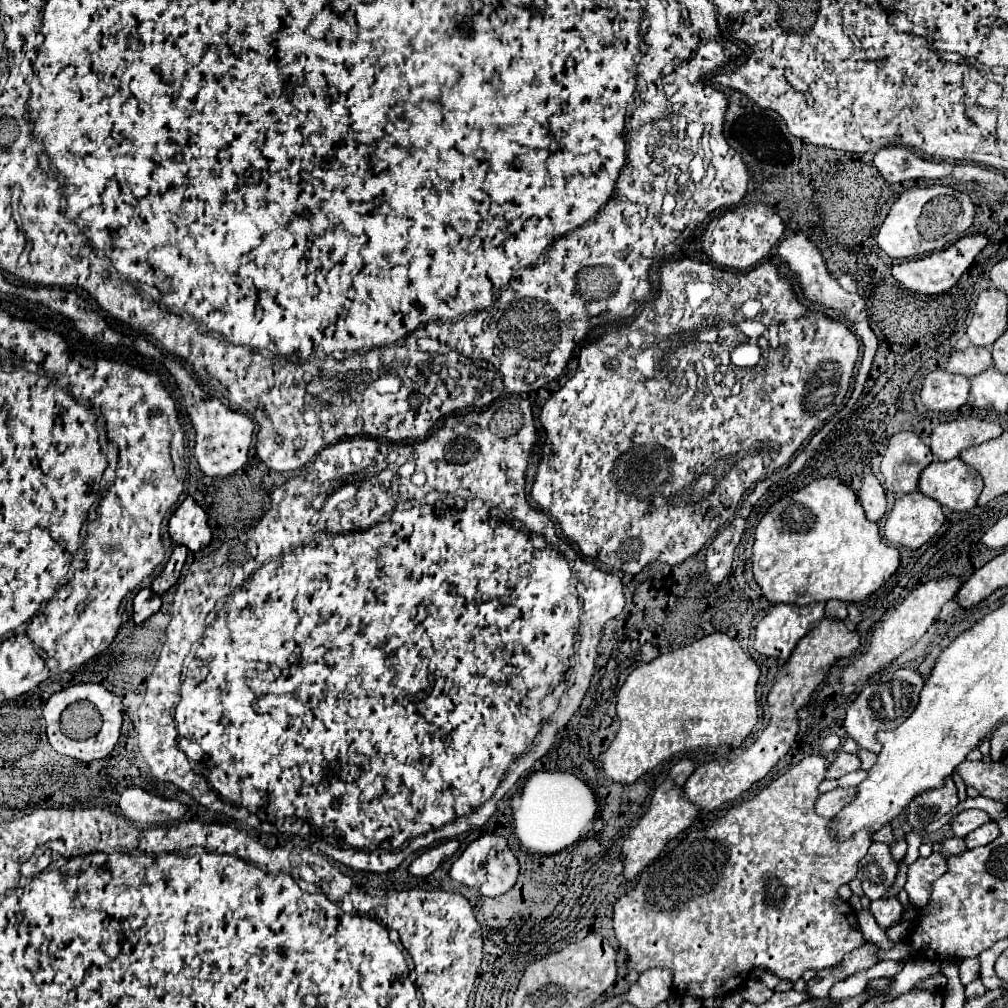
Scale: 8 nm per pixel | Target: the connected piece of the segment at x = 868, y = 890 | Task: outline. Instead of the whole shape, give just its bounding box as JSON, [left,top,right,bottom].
[858,843,898,899]

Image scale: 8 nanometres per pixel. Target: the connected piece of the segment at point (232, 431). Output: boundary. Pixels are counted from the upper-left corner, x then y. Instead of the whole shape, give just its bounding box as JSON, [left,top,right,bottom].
[180,381,254,478]

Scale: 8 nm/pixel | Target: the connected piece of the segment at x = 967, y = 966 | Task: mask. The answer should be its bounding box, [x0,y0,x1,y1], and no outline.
[959,957,980,985]

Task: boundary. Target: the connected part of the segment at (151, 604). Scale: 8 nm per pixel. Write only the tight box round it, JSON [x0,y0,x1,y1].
[134,589,160,623]

